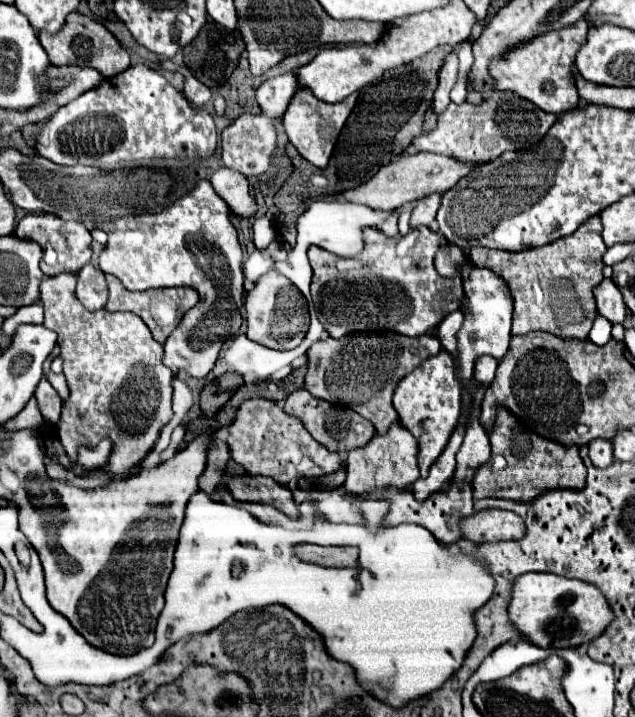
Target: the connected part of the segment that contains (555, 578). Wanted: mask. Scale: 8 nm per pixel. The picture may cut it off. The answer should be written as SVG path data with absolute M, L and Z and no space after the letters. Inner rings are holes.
M524 573L512 585L508 603L512 625L538 647L580 647L598 637L614 619L604 595L590 583L552 573Z

